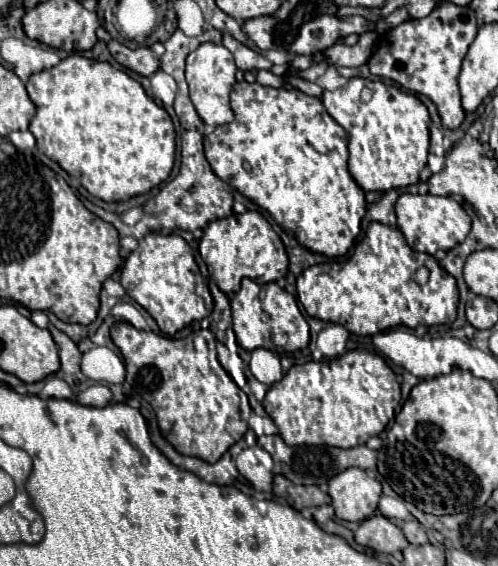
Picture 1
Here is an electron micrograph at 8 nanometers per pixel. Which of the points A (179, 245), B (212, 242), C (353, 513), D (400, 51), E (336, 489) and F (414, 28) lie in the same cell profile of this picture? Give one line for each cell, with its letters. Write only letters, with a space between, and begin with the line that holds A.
A
B
C E
D F

